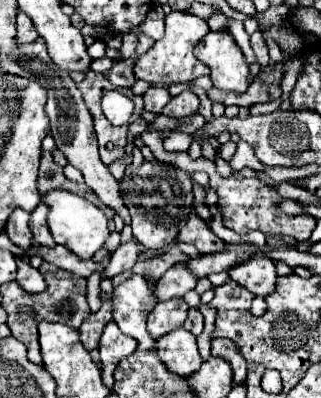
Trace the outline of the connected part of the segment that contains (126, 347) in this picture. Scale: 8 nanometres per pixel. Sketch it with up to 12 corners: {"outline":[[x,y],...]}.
{"outline":[[115,322],[103,330],[99,352],[103,372],[113,374],[121,358],[135,352],[137,340]]}

